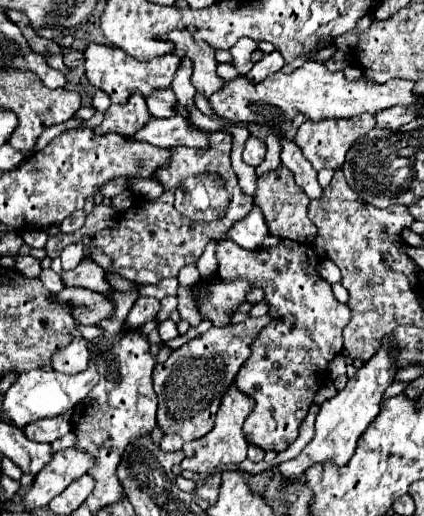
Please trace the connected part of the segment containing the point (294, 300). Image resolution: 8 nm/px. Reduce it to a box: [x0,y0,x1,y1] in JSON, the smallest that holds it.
[215,240,349,452]

